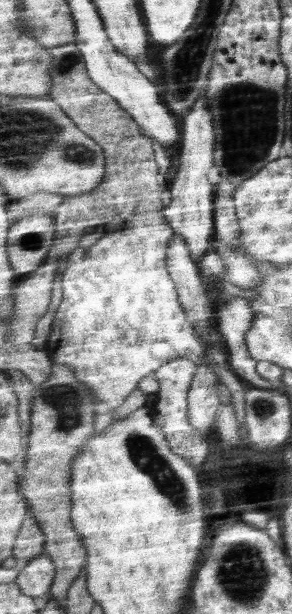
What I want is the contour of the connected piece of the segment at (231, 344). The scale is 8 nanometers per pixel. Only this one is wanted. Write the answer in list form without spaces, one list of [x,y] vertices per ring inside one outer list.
[[[236,297],[232,301],[222,303],[218,309],[218,330],[225,339],[228,352],[228,364],[242,379],[256,383],[262,389],[276,389],[276,383],[258,372],[259,361],[254,358],[248,346],[248,333],[254,327],[257,310],[250,300]]]

